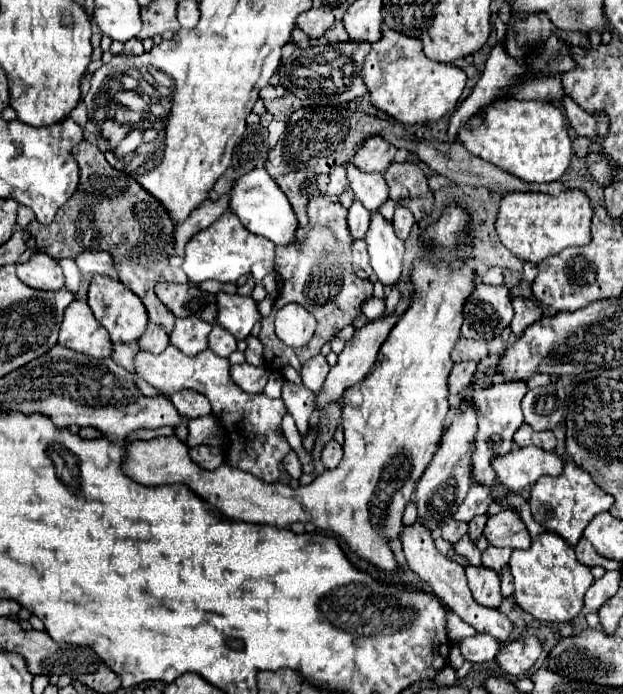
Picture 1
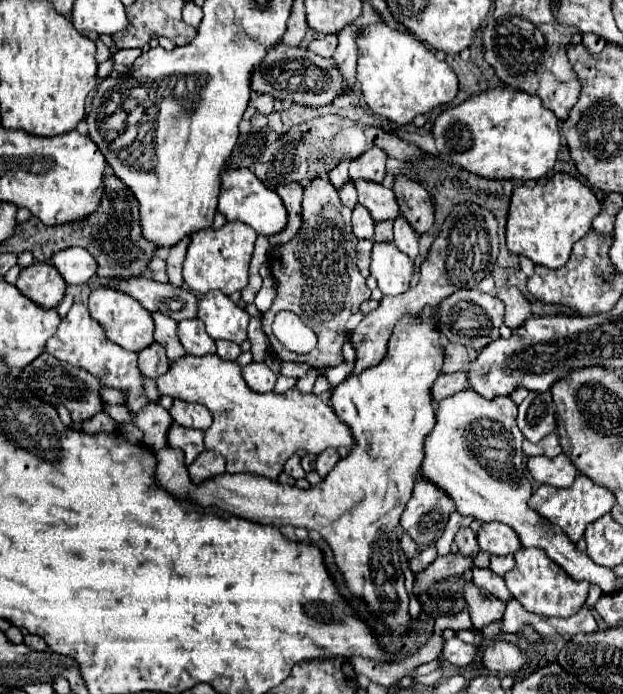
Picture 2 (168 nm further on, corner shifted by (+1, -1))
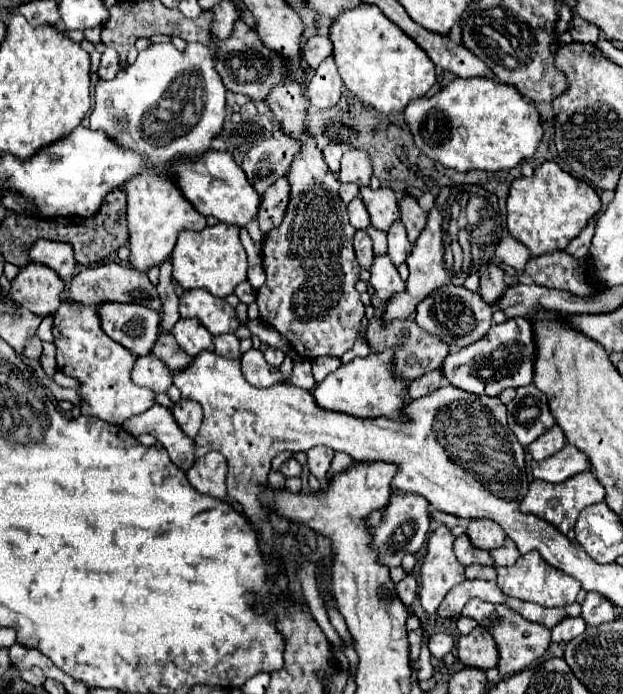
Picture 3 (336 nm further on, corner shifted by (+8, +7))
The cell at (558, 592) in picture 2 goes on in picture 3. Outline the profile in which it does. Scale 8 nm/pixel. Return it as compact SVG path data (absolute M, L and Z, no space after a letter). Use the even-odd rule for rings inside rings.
M535 551L521 555L517 559L517 563L511 565L511 567L497 567L497 585L501 587L501 591L505 595L517 597L521 601L531 601L531 603L537 603L537 605L543 605L543 607L571 605L571 603L575 603L577 593L581 591L579 581L575 581L573 577L567 577L559 569L547 565L539 557L539 553L535 553Z

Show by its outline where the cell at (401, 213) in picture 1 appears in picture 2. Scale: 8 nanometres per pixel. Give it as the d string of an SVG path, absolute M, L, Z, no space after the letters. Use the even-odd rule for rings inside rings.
M398 217L398 221L394 221L394 245L412 257L412 261L418 257L418 235L404 217Z

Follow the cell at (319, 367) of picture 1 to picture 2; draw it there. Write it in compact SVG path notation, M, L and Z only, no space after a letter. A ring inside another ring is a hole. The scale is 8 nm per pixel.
M282 363L282 367L280 367L280 375L296 377L296 379L306 375L306 371L308 371L308 365L304 365L304 363Z

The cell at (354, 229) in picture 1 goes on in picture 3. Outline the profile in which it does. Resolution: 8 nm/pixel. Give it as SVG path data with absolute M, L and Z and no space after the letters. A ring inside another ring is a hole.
M359 195L347 205L347 215L349 215L349 221L355 229L367 229L369 227L369 213L367 213Z

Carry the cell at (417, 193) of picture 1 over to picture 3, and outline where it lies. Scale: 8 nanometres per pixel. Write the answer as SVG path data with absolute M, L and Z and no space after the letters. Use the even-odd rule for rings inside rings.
M405 195L401 201L399 201L399 211L401 211L401 221L407 229L407 237L415 243L419 233L423 231L425 223L427 223L427 213L419 207L417 199L411 197L411 195Z

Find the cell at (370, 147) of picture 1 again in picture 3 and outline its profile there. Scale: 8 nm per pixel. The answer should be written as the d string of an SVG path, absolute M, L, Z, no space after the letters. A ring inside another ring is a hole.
M349 149L345 151L341 159L341 171L339 181L343 183L357 183L357 185L369 185L369 179L373 175L369 153L363 149Z

